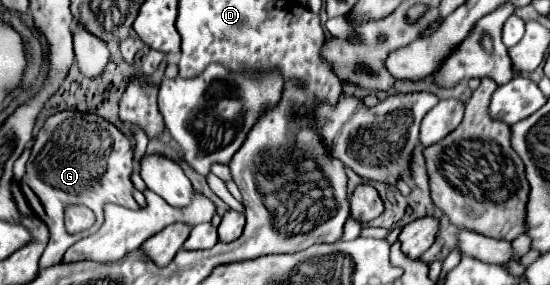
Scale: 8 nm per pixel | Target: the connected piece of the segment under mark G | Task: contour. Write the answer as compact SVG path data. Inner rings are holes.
M64 110L52 114L36 136L30 160L26 164L26 178L20 182L20 190L28 200L34 214L48 226L50 240L40 258L40 268L54 266L62 260L64 252L84 236L94 234L104 222L104 204L120 204L124 208L140 208L132 198L134 186L130 182L132 174L132 142L108 120L90 114ZM130 162L130 170L128 170ZM28 182L28 186L26 186ZM68 206L86 206L94 212L96 222L92 228L80 234L68 234L64 230L62 214Z

